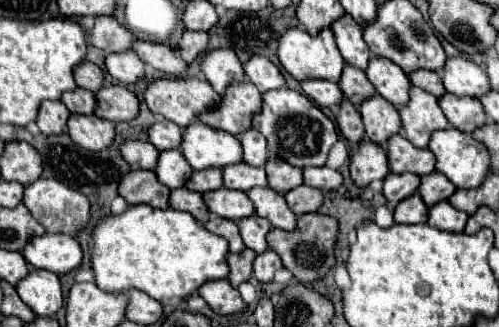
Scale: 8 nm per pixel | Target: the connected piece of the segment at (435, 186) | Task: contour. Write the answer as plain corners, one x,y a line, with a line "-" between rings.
432,172
428,176
422,176
420,186
418,186
418,194
422,196
426,206
436,204
440,200
448,200
448,196
452,196
454,190
456,190
456,186
440,172

